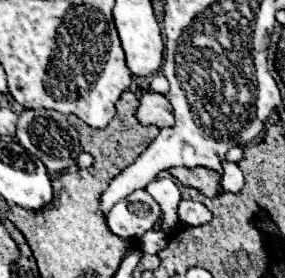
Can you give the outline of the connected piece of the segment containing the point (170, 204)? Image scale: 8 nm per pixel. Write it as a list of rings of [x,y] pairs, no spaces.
[[[151,180],[145,188],[159,204],[161,208],[161,230],[165,234],[171,234],[177,230],[177,224],[181,224],[177,208],[181,202],[181,192],[171,180]]]

